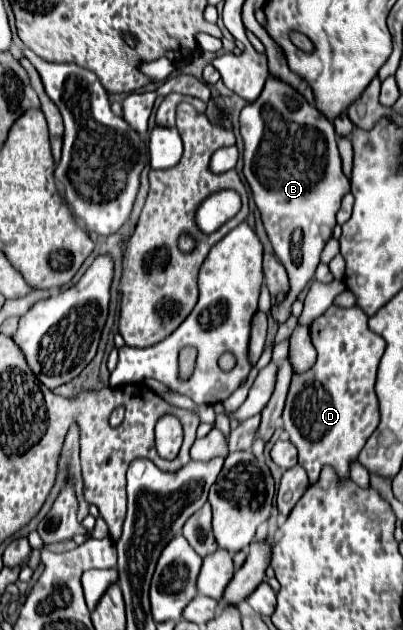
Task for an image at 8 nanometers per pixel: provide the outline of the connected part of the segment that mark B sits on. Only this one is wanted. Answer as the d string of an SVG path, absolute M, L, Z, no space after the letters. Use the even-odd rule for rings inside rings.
M269 75L263 93L241 109L239 125L245 145L243 175L251 187L273 251L289 273L291 291L287 301L271 307L275 321L281 323L289 317L291 303L301 289L313 279L319 255L331 239L335 213L341 207L343 195L351 191L351 183L341 169L333 123L279 77ZM293 237L295 253L291 251Z

